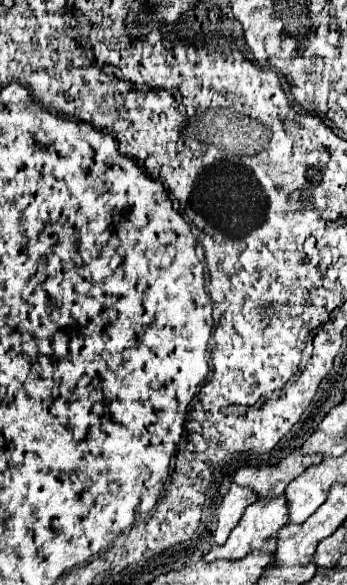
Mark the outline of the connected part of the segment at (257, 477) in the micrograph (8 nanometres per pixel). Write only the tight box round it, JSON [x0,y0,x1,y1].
[234,454,322,498]

